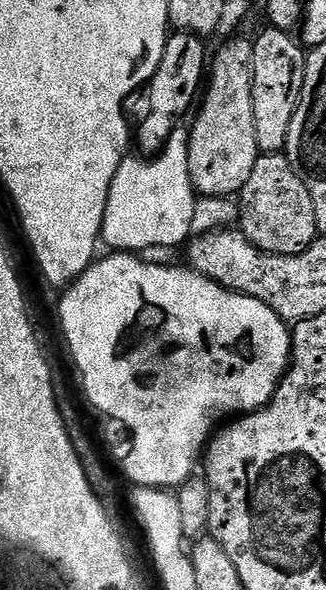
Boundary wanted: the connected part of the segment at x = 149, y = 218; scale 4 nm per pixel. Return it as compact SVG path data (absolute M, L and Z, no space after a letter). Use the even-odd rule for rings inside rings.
M177 128L172 133L162 153L153 161L157 162L153 164L152 171L148 175L137 176L128 194L129 203L124 202L120 195L124 190L123 181L113 182L100 229L103 245L108 245L109 251L144 252L140 250L156 250L159 246L183 247L189 241L194 220L194 191L187 174L188 135L189 131L184 128Z

